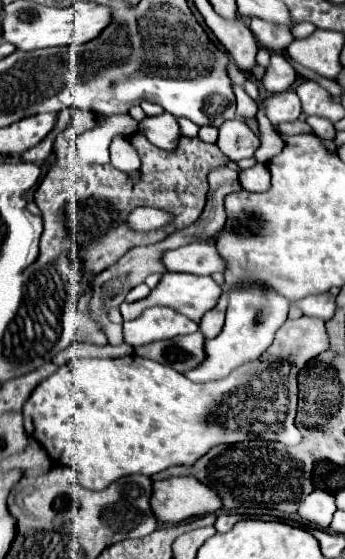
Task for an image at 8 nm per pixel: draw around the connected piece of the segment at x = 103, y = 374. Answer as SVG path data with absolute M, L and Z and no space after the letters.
M303 315L299 319L289 319L277 331L275 341L259 359L255 359L247 365L239 365L239 369L233 369L227 377L217 379L217 381L209 381L209 383L193 383L185 375L177 373L175 369L161 365L157 361L151 361L147 357L139 357L139 355L127 355L127 357L117 357L117 359L73 359L73 361L65 363L63 367L59 367L51 377L41 381L37 385L37 389L31 393L29 401L23 407L25 431L29 437L35 437L35 441L39 441L39 445L43 445L43 449L47 451L47 455L51 457L53 463L69 465L71 469L75 469L79 483L85 489L105 489L113 481L127 477L127 475L135 475L135 473L155 475L155 473L159 473L167 467L173 467L173 465L193 465L199 457L203 457L203 453L207 453L211 447L221 445L221 443L237 443L237 441L247 441L247 439L267 439L267 441L281 441L285 445L297 445L301 441L301 431L295 427L297 375L307 365L307 361L311 361L313 357L317 357L319 353L323 353L327 349L329 349L329 337L325 331L325 321L319 317L305 317Z

